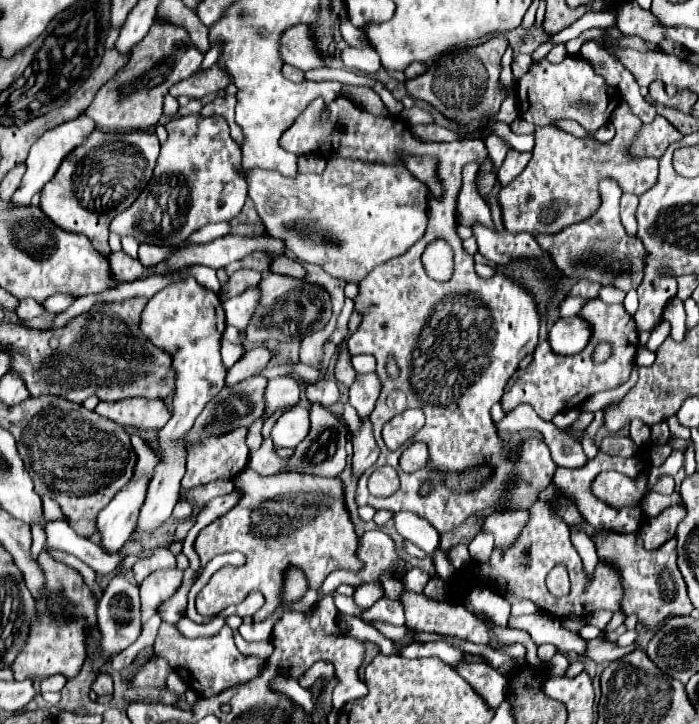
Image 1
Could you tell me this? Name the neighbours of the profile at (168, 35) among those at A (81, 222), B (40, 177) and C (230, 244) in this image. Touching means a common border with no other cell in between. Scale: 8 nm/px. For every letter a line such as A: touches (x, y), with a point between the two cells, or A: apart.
A: touches (113, 131)
B: touches (91, 119)
C: apart

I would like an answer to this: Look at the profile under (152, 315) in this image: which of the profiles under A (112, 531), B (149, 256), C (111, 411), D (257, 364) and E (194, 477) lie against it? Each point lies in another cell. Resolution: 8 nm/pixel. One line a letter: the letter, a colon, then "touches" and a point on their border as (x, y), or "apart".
A: touches (140, 506)
B: apart
C: touches (166, 421)
D: touches (224, 377)
E: touches (184, 470)

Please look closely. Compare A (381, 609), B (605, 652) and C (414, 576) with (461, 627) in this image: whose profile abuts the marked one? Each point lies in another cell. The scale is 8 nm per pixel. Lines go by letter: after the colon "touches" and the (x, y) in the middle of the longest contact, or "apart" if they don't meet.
A: touches (403, 611)
B: apart
C: touches (413, 591)

